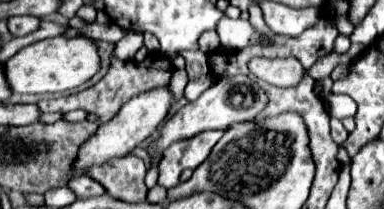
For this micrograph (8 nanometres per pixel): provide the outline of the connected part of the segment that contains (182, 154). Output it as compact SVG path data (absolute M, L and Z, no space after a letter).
M207 130L197 136L191 136L187 140L173 142L169 148L165 148L163 158L159 162L159 180L157 184L165 190L171 190L179 184L179 176L185 168L195 170L199 164L207 160L213 146L221 140L225 130Z

